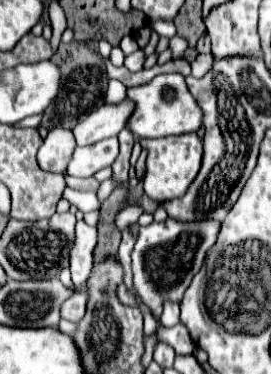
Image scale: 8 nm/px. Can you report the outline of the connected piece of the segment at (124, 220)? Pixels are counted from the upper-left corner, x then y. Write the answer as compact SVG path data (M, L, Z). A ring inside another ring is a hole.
M124 207L122 211L118 211L118 213L116 213L116 217L114 217L114 223L116 223L118 231L124 231L124 227L126 227L126 225L136 223L136 221L138 221L138 217L140 217L140 213L142 213L142 209L140 209L140 207Z

